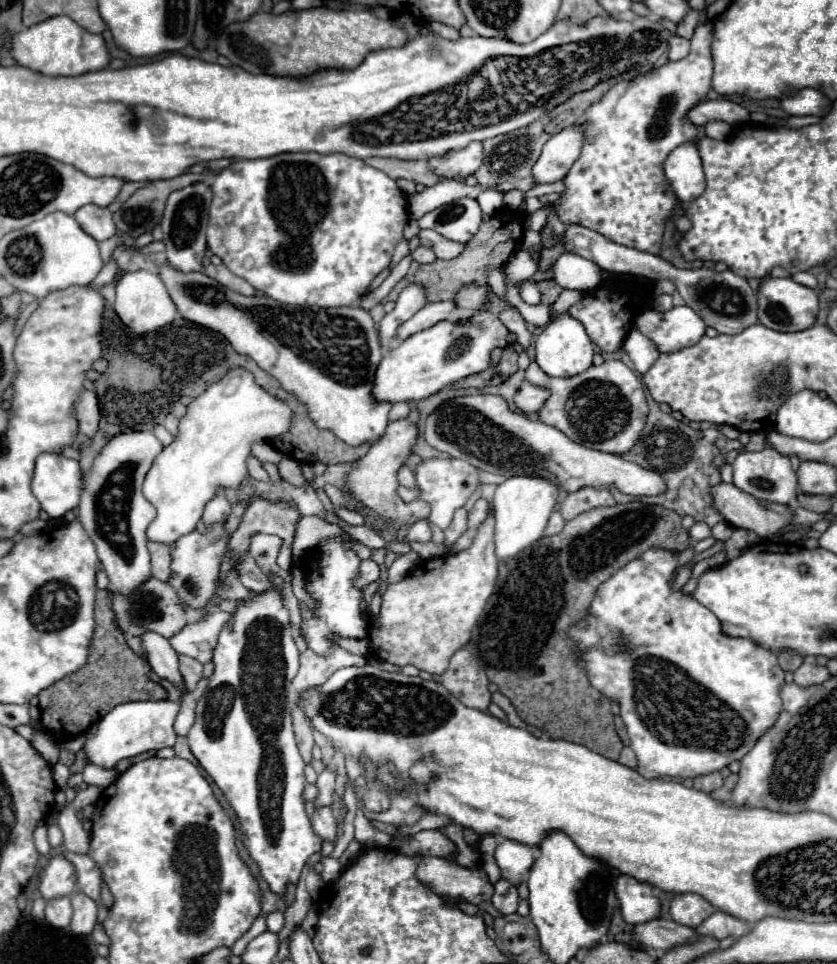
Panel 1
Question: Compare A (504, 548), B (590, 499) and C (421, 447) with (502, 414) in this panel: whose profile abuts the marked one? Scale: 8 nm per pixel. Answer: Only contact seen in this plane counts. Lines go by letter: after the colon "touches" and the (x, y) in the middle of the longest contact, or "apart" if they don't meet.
A: touches (537, 476)
B: touches (586, 486)
C: touches (432, 446)

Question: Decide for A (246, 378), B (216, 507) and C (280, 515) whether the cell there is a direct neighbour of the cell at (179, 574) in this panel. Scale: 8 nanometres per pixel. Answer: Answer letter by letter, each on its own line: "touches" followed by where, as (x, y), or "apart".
A: touches (184, 534)
B: touches (214, 523)
C: touches (228, 545)

